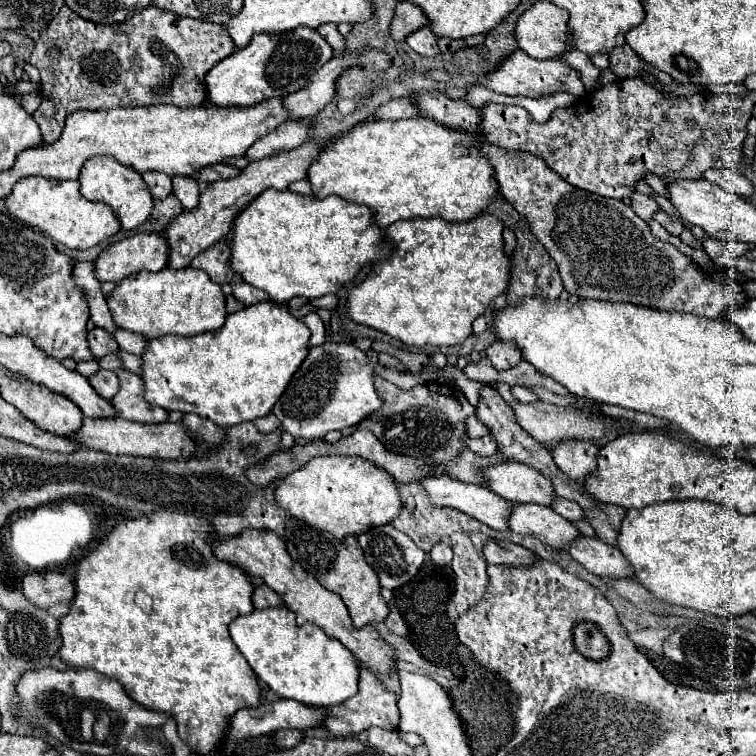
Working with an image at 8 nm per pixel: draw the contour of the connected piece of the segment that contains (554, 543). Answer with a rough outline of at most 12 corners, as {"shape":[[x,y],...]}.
{"shape":[[517,503],[511,531],[559,551],[583,537],[551,507]]}

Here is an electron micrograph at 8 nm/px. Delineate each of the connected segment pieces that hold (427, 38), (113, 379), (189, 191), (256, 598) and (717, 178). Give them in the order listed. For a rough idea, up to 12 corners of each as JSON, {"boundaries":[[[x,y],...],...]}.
{"boundaries":[[[429,27],[411,33],[409,47],[425,57],[439,55],[437,37]],[[113,371],[89,377],[91,387],[105,399],[113,399],[119,381]],[[173,177],[173,195],[183,209],[199,203],[199,185],[193,177]],[[259,585],[253,591],[255,609],[285,607],[273,589]],[[709,169],[709,183],[741,197],[755,195],[753,183],[735,169]]]}

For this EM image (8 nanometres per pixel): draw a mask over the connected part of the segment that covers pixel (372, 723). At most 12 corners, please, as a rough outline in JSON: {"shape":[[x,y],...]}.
{"shape":[[361,669],[359,693],[327,709],[333,737],[397,729],[397,697]]}

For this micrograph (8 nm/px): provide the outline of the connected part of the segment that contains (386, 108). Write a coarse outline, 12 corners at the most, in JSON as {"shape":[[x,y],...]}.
{"shape":[[407,97],[391,99],[375,113],[377,119],[419,115]]}

